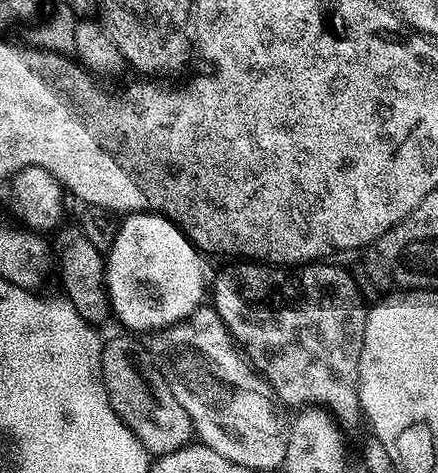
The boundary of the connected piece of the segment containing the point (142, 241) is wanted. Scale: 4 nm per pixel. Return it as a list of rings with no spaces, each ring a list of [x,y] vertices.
[[[144,212],[141,214],[128,214],[118,223],[118,230],[116,238],[113,240],[111,250],[105,254],[105,273],[107,276],[107,295],[111,301],[111,313],[117,319],[120,318],[125,325],[131,330],[147,330],[146,332],[154,332],[163,330],[166,326],[172,326],[175,322],[182,322],[188,315],[199,309],[204,305],[205,298],[203,293],[208,293],[209,278],[203,275],[203,258],[204,255],[188,240],[186,234],[175,225],[171,219],[167,218],[164,214],[152,214]]]

